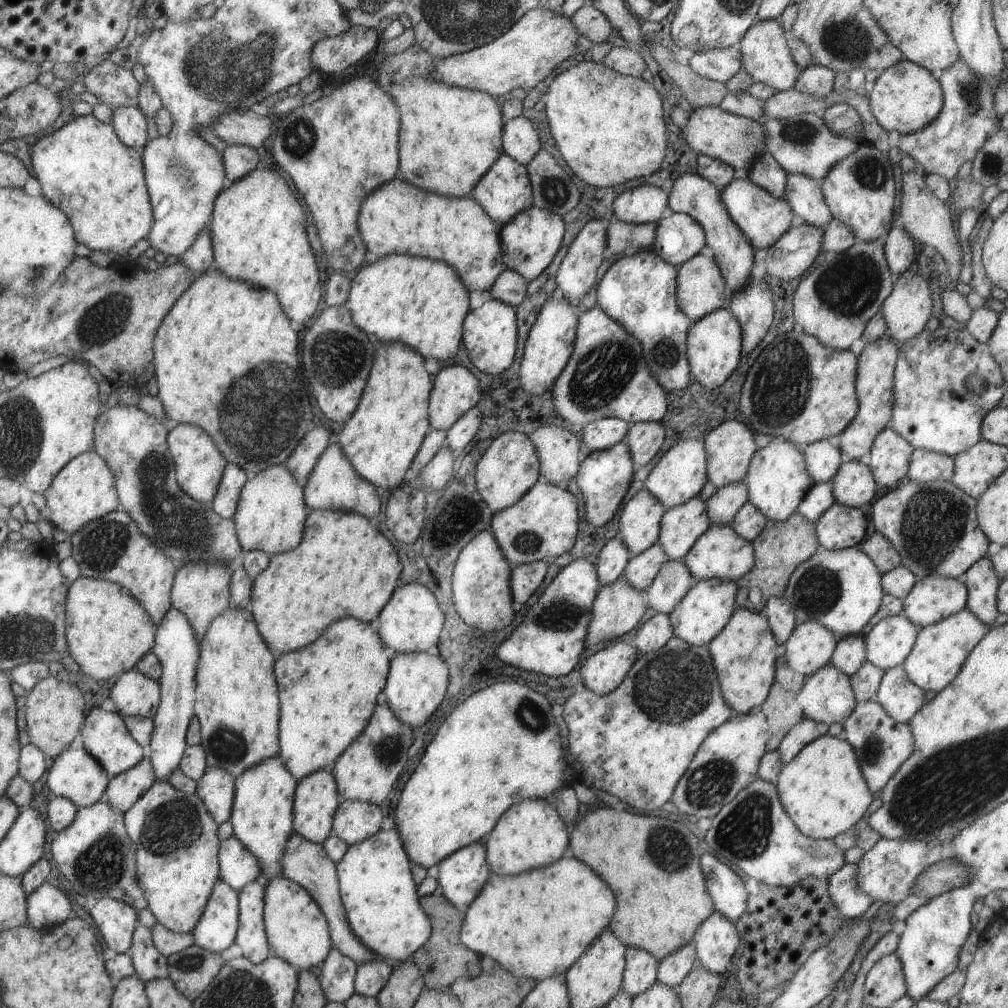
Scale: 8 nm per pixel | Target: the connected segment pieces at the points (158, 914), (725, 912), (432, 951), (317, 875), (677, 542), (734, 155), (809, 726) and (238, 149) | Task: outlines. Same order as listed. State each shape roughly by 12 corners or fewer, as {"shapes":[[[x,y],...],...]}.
{"shapes":[[[156,780],[123,813],[157,923],[195,926],[218,867],[196,792]],[[707,852],[699,864],[714,910],[735,924],[745,884]],[[442,894],[419,897],[429,938],[411,956],[424,986],[480,973],[461,944],[464,914]],[[294,832],[281,875],[319,905],[332,946],[356,964],[383,959],[351,932],[336,863]],[[699,495],[668,508],[658,544],[668,560],[682,559],[709,528]],[[691,108],[679,134],[693,152],[744,168],[784,198],[786,172],[766,150],[761,122]],[[803,718],[782,736],[782,766],[808,742],[827,735],[825,723]],[[226,145],[221,152],[230,182],[251,172],[258,162],[255,149]]]}

